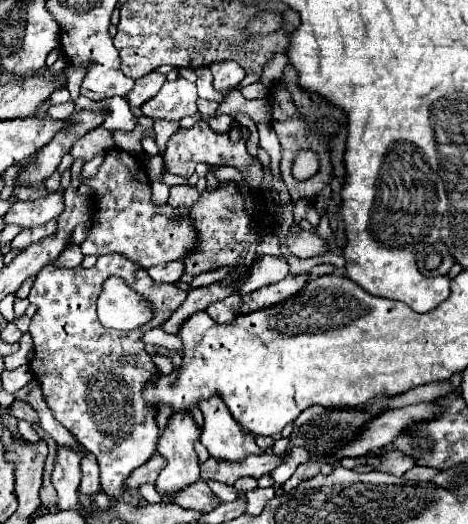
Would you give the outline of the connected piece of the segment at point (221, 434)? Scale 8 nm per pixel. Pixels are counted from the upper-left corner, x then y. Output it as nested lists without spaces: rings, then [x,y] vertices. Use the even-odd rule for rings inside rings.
[[[219,396],[201,402],[199,408],[205,416],[201,444],[209,450],[209,456],[227,462],[239,462],[245,456],[263,452],[255,444],[253,434],[243,434],[241,426],[231,418],[225,402]]]

